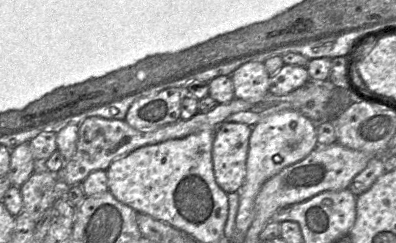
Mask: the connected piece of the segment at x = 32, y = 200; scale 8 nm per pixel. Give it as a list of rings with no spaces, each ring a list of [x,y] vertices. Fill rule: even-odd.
[[[43,166],[39,167],[20,187],[23,212],[37,223],[42,214],[53,207],[59,196],[66,197],[66,190],[67,186],[61,185],[57,175]]]

